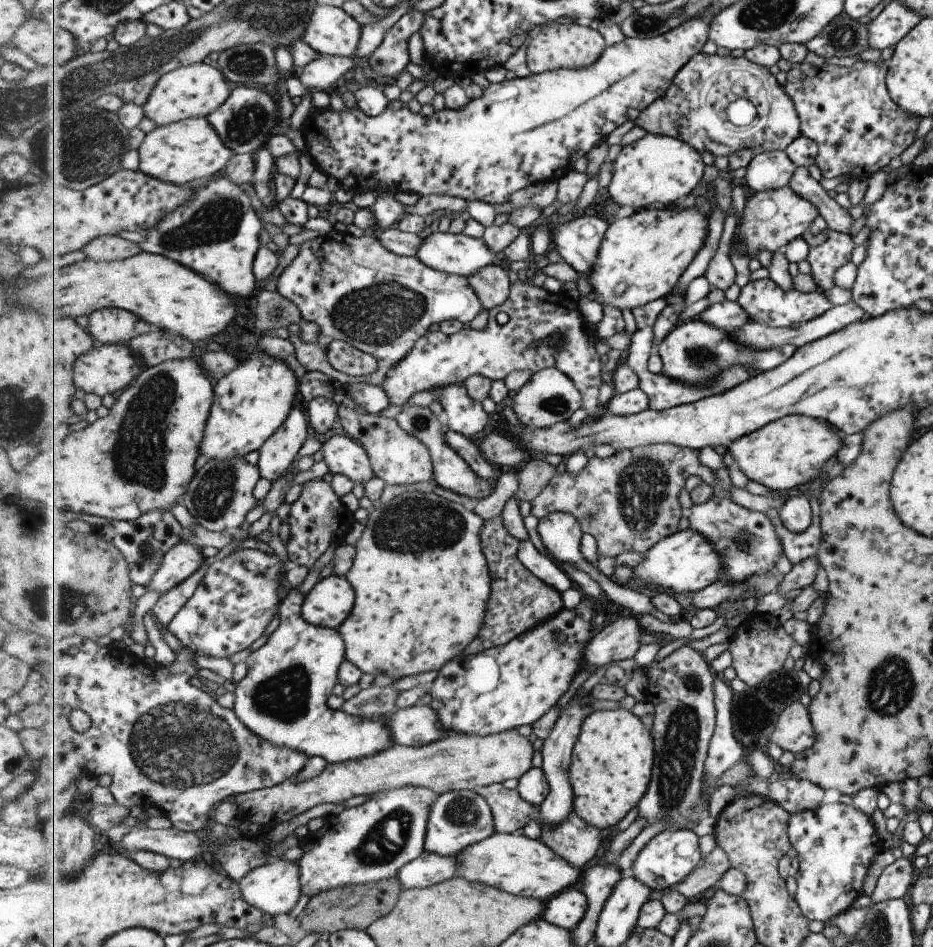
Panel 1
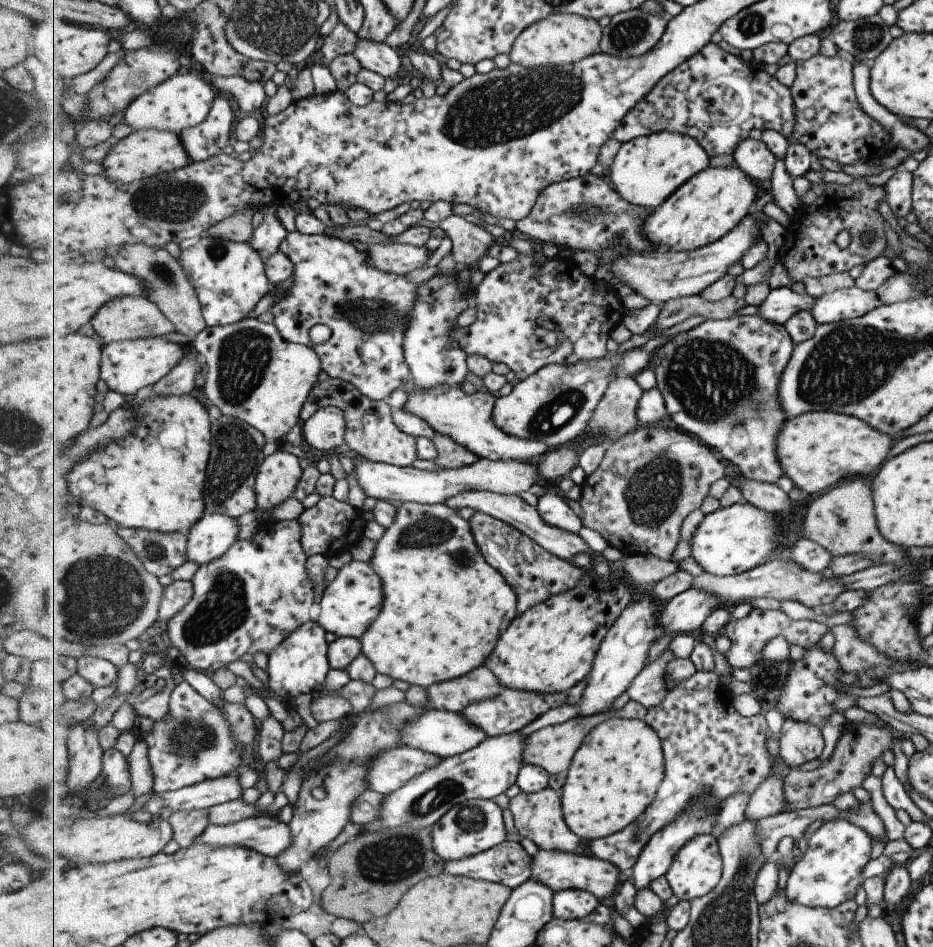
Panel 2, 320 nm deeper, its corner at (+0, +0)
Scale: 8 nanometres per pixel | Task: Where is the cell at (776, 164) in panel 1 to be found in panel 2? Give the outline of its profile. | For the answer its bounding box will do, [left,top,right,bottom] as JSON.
[732,139,777,186]

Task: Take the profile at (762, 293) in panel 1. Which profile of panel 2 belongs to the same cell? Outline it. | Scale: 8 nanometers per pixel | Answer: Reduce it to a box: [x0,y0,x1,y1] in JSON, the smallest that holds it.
[811,286,885,324]

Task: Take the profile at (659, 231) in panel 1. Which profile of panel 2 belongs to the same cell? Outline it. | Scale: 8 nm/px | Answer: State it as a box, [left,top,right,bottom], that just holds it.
[644,161,763,251]

